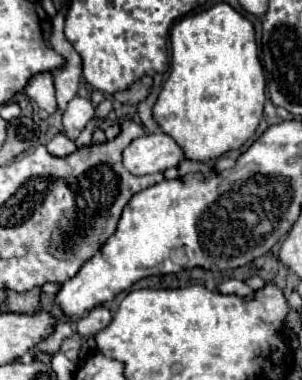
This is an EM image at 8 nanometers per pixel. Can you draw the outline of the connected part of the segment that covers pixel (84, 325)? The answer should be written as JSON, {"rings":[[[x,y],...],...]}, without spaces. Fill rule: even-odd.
{"rings":[[[95,307],[93,311],[89,311],[89,315],[85,315],[83,319],[77,321],[77,333],[81,337],[91,337],[97,335],[103,327],[107,327],[111,321],[111,313],[105,307]]]}

